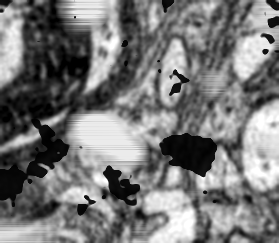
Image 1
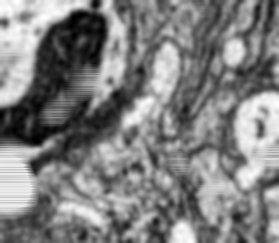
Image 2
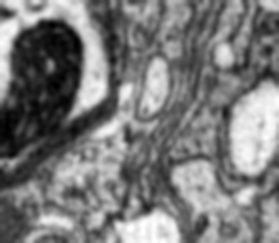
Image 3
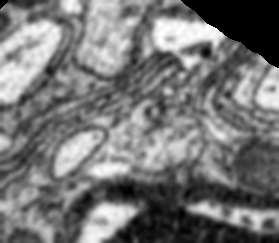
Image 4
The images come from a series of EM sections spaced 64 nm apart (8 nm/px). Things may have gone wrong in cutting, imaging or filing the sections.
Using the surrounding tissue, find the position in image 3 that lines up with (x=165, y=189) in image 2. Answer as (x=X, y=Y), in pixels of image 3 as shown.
(x=141, y=163)

